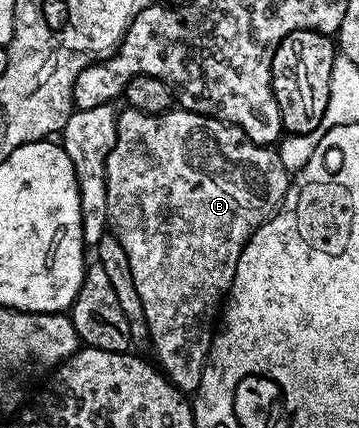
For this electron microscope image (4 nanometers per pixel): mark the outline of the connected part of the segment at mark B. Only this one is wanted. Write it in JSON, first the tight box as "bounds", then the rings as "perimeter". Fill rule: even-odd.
{"bounds":[107,107,289,394],"perimeter":[[[127,107],[118,114],[116,123],[116,142],[107,157],[107,193],[108,193],[108,219],[109,229],[120,241],[129,257],[129,265],[133,271],[133,281],[136,283],[137,294],[140,296],[144,308],[145,323],[148,329],[149,345],[155,348],[154,360],[158,368],[162,370],[168,381],[176,389],[184,394],[194,394],[201,383],[203,364],[207,361],[207,352],[211,350],[211,338],[217,325],[217,318],[221,313],[221,306],[225,298],[231,292],[233,275],[237,271],[237,259],[241,259],[241,251],[246,247],[249,238],[255,234],[255,230],[282,206],[283,197],[289,188],[289,174],[287,168],[281,163],[278,152],[274,148],[253,143],[251,157],[255,157],[255,163],[251,161],[237,161],[231,159],[225,151],[219,153],[219,141],[215,137],[215,127],[207,127],[201,121],[207,116],[203,113],[192,113],[190,109],[173,107],[168,113],[162,113],[156,117],[145,115],[141,111]]]}

